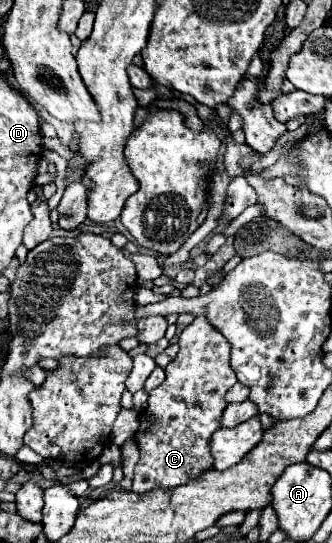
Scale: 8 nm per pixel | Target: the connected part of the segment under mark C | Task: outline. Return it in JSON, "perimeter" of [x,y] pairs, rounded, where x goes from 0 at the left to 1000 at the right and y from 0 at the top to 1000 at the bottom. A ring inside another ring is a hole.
{"perimeter":[[[587,586],[539,619],[539,652],[497,678],[497,703],[449,722],[449,748],[425,762],[407,814],[425,843],[407,858],[401,902],[413,910],[461,899],[533,899],[642,862],[630,814],[666,788],[660,773],[684,751],[678,726],[714,703],[696,678],[696,637],[617,586]]]}

